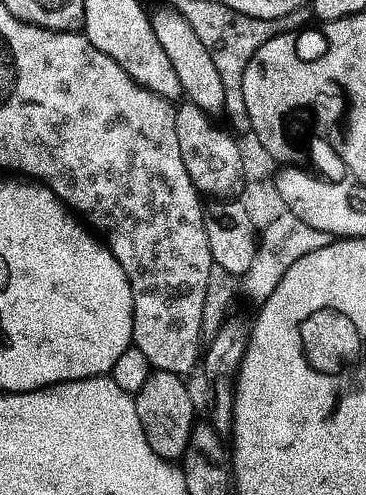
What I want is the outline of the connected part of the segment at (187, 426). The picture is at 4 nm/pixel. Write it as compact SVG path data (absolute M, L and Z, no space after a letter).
M156 371L150 377L150 381L146 381L146 385L142 385L142 389L134 396L138 417L141 418L150 448L161 458L169 461L183 460L188 454L188 446L192 443L192 431L198 422L196 403L184 383L187 382L179 375Z

